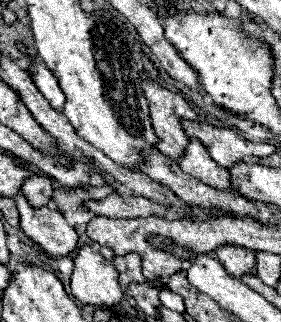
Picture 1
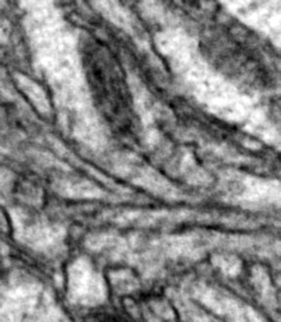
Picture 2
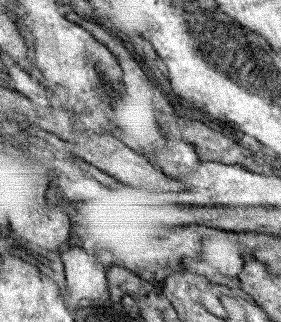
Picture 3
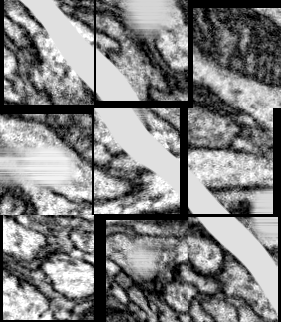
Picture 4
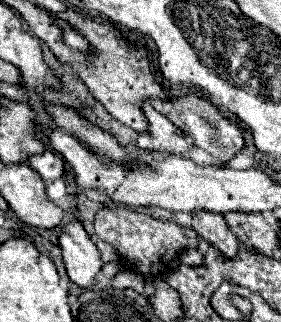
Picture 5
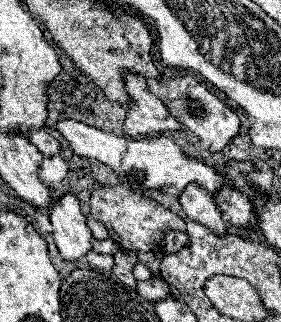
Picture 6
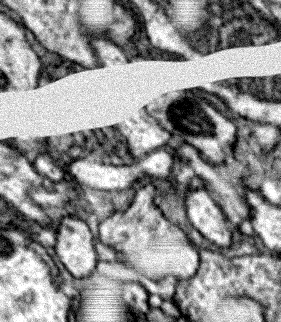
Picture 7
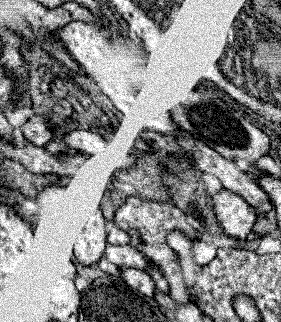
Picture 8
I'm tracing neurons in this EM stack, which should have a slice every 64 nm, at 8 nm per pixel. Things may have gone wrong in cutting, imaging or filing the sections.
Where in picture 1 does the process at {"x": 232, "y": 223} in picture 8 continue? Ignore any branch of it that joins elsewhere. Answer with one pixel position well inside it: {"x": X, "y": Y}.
{"x": 237, "y": 261}

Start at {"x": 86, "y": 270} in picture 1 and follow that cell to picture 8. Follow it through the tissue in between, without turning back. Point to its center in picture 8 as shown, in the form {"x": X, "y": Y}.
{"x": 88, "y": 244}

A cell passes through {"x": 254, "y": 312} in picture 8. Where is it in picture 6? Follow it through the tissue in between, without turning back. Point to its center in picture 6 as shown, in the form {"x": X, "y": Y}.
{"x": 232, "y": 297}

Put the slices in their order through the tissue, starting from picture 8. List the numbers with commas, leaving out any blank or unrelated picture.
8, 7, 6, 5, 4, 3, 2, 1

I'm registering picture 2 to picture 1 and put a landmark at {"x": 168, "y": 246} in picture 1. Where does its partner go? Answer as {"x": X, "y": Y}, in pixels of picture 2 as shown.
{"x": 160, "y": 259}

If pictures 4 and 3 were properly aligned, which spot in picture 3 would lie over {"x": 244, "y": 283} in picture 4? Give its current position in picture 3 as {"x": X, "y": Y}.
{"x": 259, "y": 281}

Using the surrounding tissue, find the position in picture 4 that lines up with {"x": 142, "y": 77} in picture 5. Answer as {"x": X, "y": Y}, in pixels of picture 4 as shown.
{"x": 141, "y": 60}

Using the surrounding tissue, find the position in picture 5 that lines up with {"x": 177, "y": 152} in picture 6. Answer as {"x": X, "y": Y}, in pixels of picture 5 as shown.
{"x": 183, "y": 164}

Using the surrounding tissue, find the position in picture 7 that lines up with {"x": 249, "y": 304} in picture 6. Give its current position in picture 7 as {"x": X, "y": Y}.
{"x": 262, "y": 320}

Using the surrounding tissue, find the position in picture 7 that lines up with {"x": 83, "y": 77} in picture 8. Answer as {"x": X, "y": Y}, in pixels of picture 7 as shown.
{"x": 82, "y": 59}

